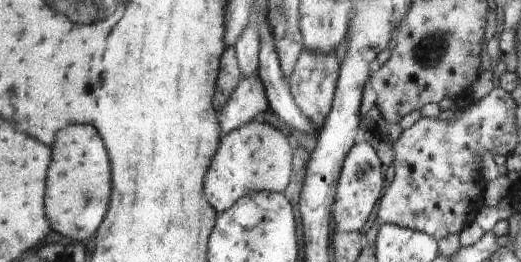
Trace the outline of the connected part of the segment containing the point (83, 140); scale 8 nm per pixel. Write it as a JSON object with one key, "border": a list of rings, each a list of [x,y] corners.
{"border":[[[73,125],[52,145],[53,169],[49,169],[49,221],[53,231],[69,237],[73,243],[95,235],[111,197],[111,163],[107,149],[91,125]]]}

